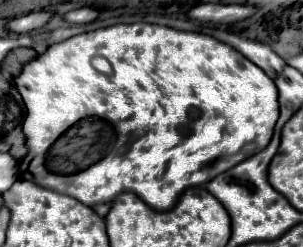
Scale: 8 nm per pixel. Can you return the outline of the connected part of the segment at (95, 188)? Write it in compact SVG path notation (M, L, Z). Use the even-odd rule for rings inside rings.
M134 23L134 25L112 25L106 29L96 29L90 33L82 33L76 37L70 37L62 43L56 43L48 47L48 51L34 61L26 63L22 73L16 77L16 87L26 103L26 121L24 121L24 135L28 143L28 155L18 163L20 179L32 179L36 185L44 189L52 189L62 195L70 195L78 199L80 203L94 207L98 203L110 203L118 193L132 191L136 193L144 203L148 203L152 209L172 209L180 197L180 193L194 185L204 185L218 177L220 173L226 173L234 165L242 163L244 159L256 155L262 151L274 133L274 125L280 117L280 103L278 103L278 89L272 79L258 67L252 65L242 53L232 49L230 45L224 45L222 41L216 41L210 35L192 33L192 31L176 31L170 27L160 25L148 25L148 23ZM192 107L202 109L202 117L198 121L192 121L188 117L188 111Z

